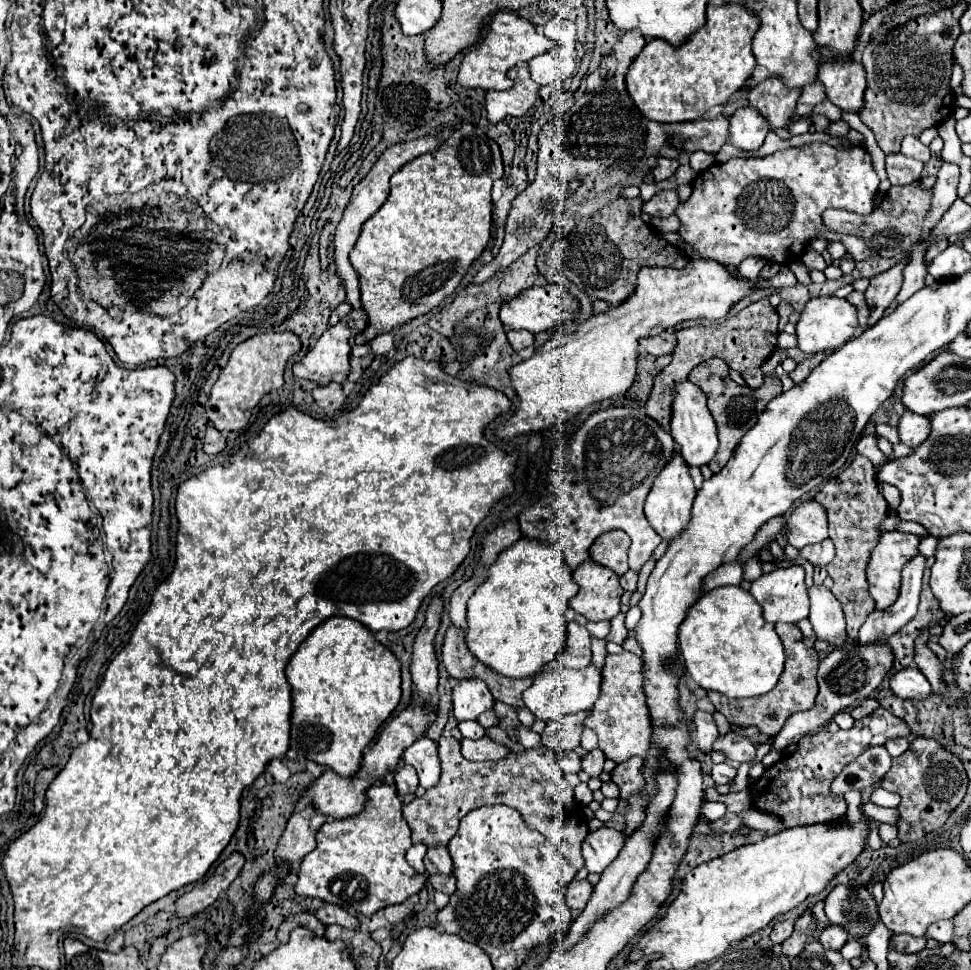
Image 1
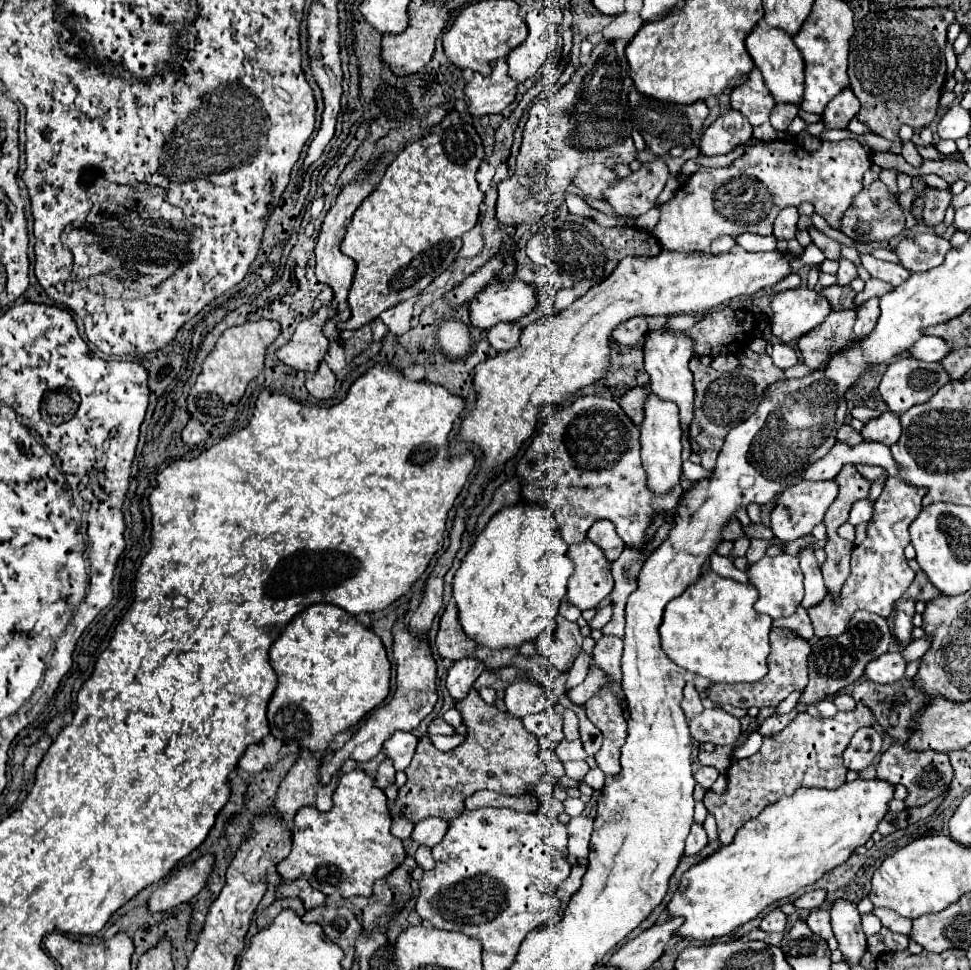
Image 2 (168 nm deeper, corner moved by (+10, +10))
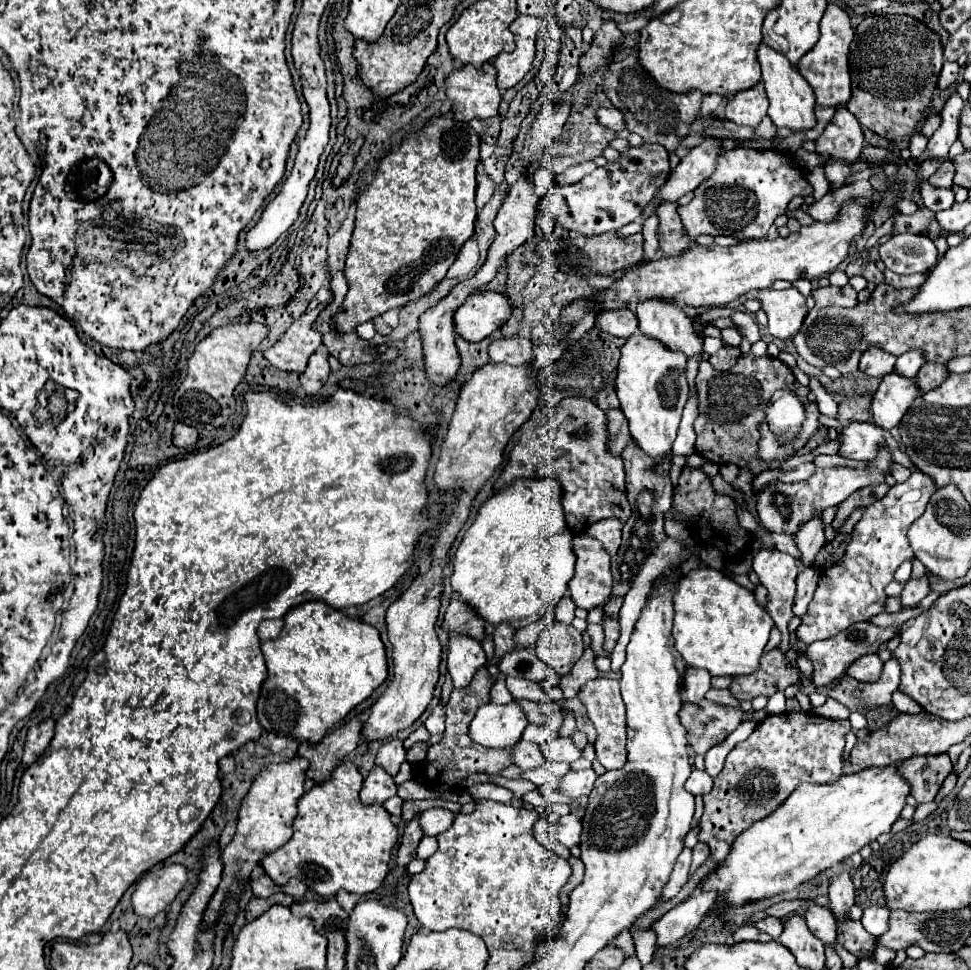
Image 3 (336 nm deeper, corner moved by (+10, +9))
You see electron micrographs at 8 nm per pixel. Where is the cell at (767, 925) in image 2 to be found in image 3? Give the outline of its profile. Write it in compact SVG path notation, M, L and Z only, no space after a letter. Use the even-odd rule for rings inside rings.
M766 916L766 918L762 918L762 920L758 920L758 922L756 922L756 928L758 928L758 930L762 930L762 932L766 932L766 934L770 934L770 936L776 940L776 938L782 934L784 924L782 924L782 920L780 920L780 918Z

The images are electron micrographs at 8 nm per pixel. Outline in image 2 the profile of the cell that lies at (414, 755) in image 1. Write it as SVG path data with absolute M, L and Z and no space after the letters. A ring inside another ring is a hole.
M396 731L386 743L384 751L394 761L396 771L404 771L410 765L410 759L414 755L414 749L418 745L418 739L408 731Z

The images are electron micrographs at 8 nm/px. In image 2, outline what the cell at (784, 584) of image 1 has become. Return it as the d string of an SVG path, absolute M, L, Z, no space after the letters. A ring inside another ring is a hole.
M776 555L776 557L762 557L748 569L750 583L758 589L760 599L756 601L756 611L770 615L772 619L778 617L790 617L796 607L800 605L804 597L804 587L802 587L802 571L798 567L798 557L792 555Z

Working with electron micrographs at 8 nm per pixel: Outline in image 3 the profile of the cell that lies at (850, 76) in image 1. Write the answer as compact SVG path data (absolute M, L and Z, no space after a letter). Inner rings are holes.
M836 106L832 122L824 128L814 144L816 152L826 158L844 158L854 162L864 146L864 136L854 114L850 114L846 106Z

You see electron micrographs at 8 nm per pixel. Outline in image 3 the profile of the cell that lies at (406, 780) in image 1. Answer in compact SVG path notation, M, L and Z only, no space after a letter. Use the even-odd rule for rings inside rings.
M374 766L366 776L364 786L360 790L362 804L384 804L384 800L396 794L396 784L390 774L386 774L380 766Z

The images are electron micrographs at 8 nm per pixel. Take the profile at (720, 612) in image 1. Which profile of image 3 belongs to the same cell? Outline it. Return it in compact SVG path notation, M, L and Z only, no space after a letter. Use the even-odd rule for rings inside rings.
M696 568L678 582L674 612L674 646L688 666L704 668L712 676L746 676L758 670L774 622L750 590L718 570Z

